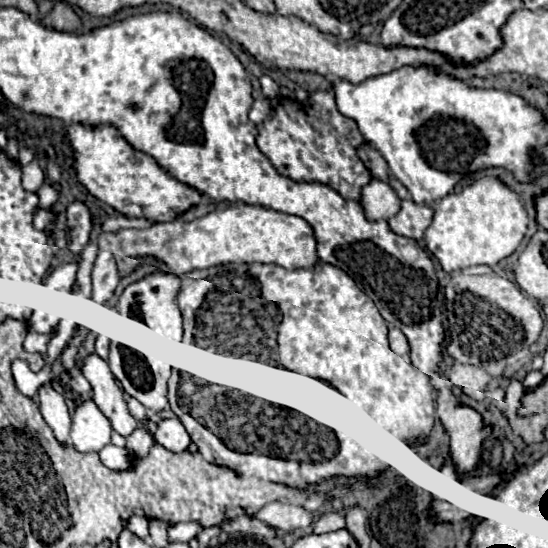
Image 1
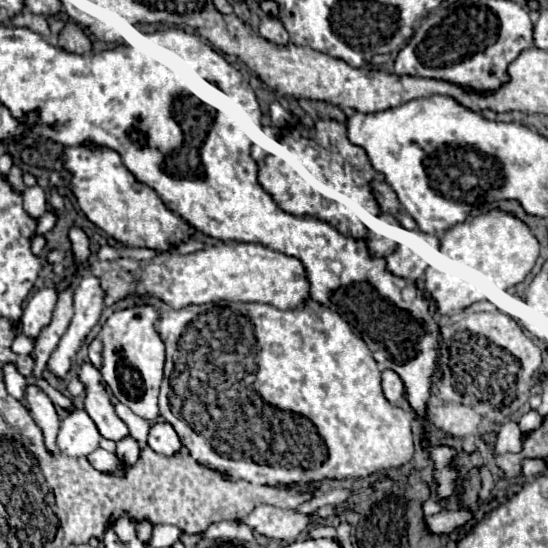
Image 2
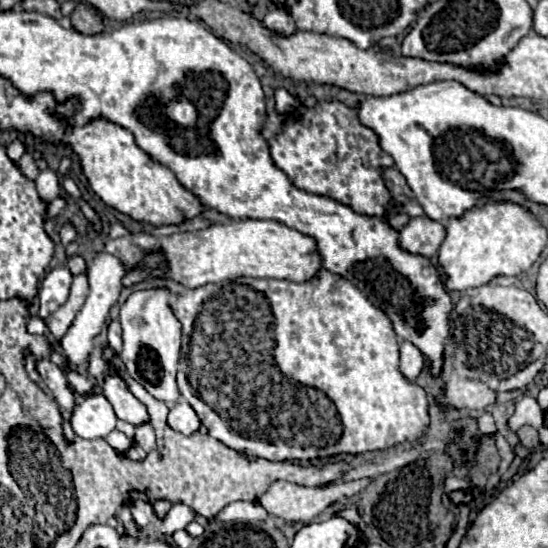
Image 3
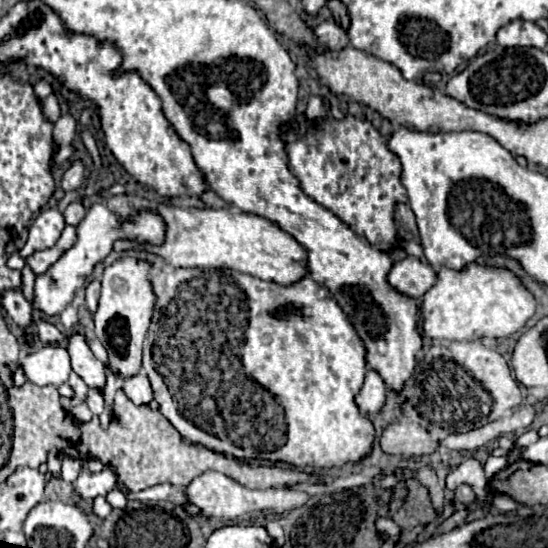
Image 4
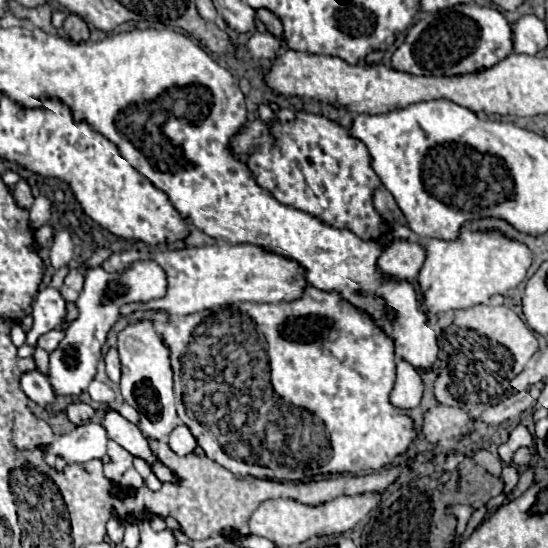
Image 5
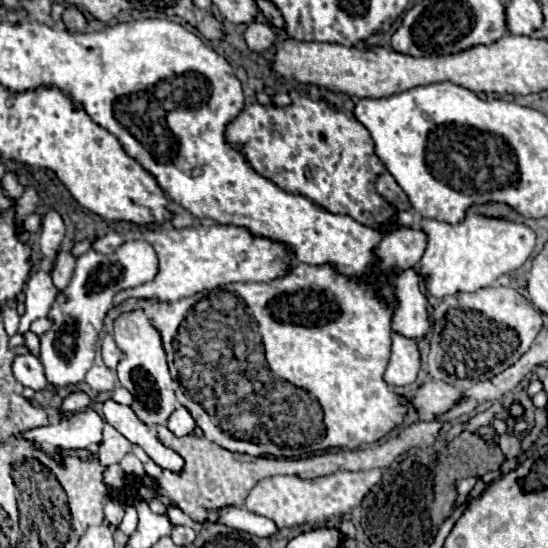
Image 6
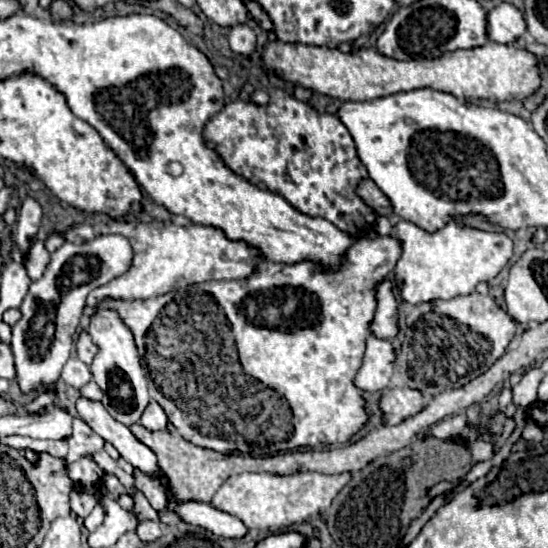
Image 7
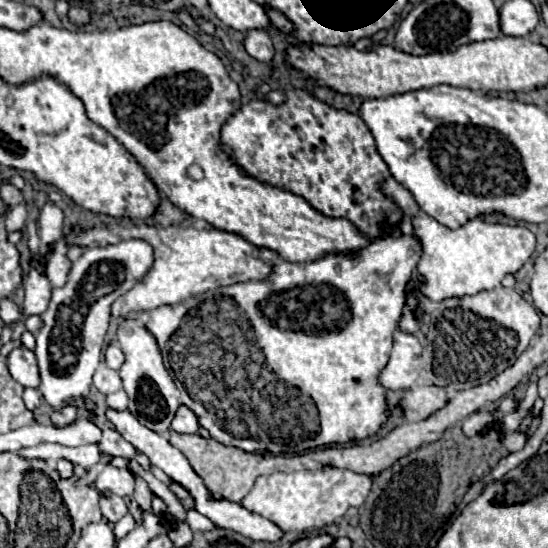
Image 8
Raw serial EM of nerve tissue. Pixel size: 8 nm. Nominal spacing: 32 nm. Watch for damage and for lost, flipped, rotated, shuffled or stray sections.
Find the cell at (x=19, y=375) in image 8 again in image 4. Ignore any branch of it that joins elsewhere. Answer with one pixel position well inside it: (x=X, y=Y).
(x=20, y=312)

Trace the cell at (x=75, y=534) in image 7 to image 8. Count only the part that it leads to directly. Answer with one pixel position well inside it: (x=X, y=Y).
(x=97, y=547)

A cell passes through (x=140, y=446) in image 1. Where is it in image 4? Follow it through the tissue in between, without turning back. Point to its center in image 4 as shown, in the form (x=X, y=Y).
(x=96, y=400)

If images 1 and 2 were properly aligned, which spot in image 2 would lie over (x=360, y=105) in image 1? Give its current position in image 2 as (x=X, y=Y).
(x=369, y=136)

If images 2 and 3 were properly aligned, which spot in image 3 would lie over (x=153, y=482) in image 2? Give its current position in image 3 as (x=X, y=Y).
(x=170, y=463)

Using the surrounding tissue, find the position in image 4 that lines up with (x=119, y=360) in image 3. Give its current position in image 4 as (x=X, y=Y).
(x=90, y=315)

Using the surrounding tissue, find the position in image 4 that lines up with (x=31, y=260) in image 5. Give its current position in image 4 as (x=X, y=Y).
(x=41, y=177)

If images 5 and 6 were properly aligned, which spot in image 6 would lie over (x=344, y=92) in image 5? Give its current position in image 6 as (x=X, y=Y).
(x=342, y=77)

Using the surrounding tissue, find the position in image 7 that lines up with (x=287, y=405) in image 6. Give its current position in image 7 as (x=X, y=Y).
(x=259, y=405)

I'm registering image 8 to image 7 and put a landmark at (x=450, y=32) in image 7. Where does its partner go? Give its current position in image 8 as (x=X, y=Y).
(x=466, y=26)

